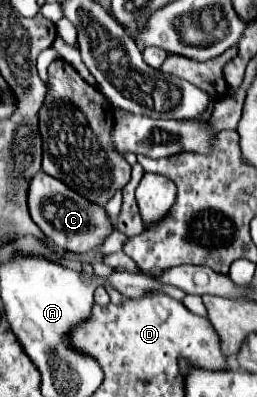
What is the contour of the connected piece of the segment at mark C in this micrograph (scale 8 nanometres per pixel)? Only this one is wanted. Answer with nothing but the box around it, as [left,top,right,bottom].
[27,170,113,254]

